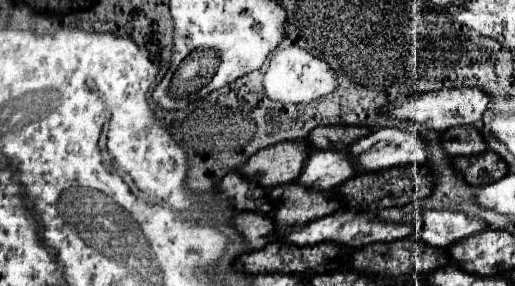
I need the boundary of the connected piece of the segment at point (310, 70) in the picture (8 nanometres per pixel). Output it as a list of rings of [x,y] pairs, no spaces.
[[[287,47],[287,49],[277,49],[271,57],[271,67],[265,73],[265,93],[283,103],[305,103],[305,99],[319,99],[321,95],[329,95],[337,89],[337,73],[333,67],[319,59],[313,57],[309,51],[301,47]]]

